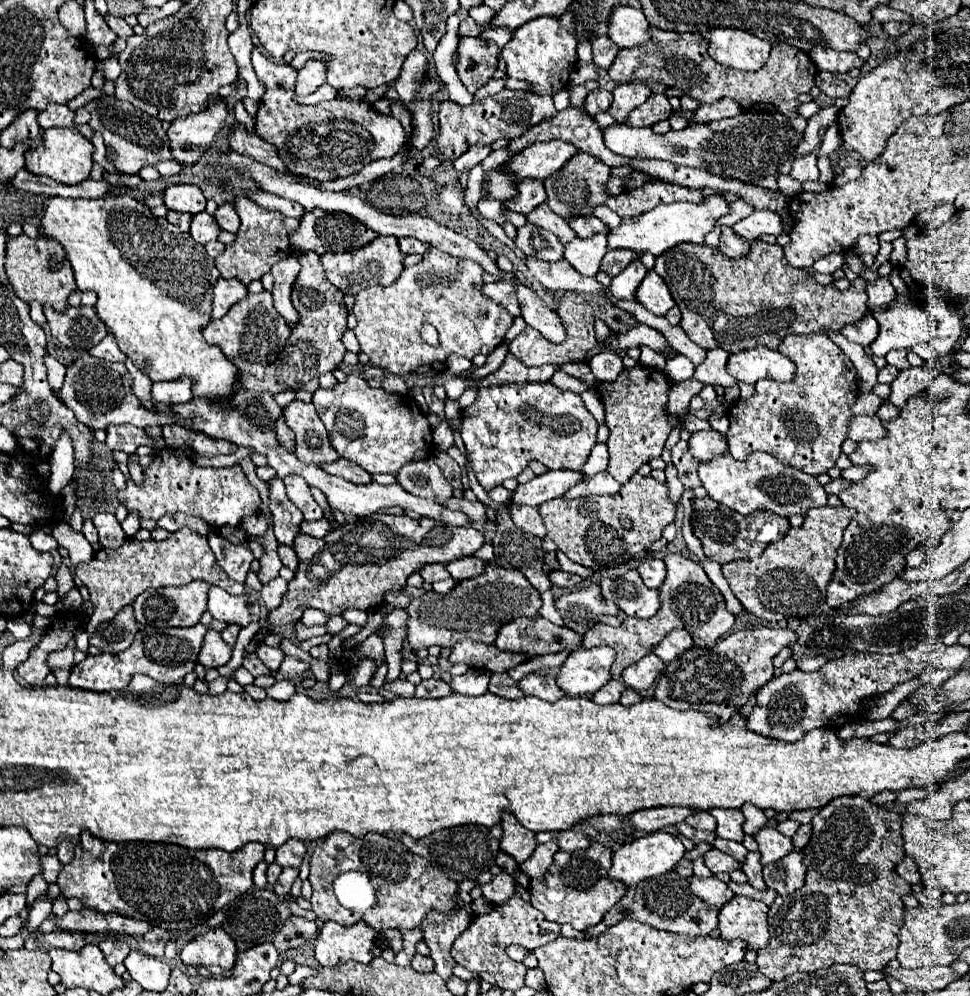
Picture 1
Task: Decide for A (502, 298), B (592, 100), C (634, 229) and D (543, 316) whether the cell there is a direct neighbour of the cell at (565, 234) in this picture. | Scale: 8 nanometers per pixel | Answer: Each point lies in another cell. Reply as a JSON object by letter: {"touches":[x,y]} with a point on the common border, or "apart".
{"A":"apart","B":"apart","C":"apart","D":"apart"}

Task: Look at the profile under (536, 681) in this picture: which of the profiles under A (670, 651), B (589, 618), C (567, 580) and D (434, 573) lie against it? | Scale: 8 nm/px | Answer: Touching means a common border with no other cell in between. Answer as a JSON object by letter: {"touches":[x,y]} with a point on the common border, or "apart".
{"A":"apart","B":"apart","C":"apart","D":"apart"}

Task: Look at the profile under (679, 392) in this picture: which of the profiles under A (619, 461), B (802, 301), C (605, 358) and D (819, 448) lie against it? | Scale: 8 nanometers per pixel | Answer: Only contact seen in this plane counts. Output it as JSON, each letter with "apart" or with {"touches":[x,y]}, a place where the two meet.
{"A":{"touches":[666,402]},"B":"apart","C":"apart","D":"apart"}

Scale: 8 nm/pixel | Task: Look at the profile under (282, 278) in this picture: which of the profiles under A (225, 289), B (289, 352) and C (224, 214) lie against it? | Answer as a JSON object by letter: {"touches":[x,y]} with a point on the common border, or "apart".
{"A":"apart","B":{"touches":[290,293]},"C":"apart"}

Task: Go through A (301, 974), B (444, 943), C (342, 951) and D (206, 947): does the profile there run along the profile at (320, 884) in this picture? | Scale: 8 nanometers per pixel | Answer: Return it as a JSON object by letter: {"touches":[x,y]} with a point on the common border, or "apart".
{"A":"apart","B":{"touches":[439,913]},"C":{"touches":[354,923]},"D":"apart"}

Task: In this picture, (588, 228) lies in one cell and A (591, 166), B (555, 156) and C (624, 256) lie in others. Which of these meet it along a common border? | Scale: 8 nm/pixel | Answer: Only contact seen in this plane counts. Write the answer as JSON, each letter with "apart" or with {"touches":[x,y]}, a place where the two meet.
{"A":{"touches":[579,215]},"B":"apart","C":"apart"}

